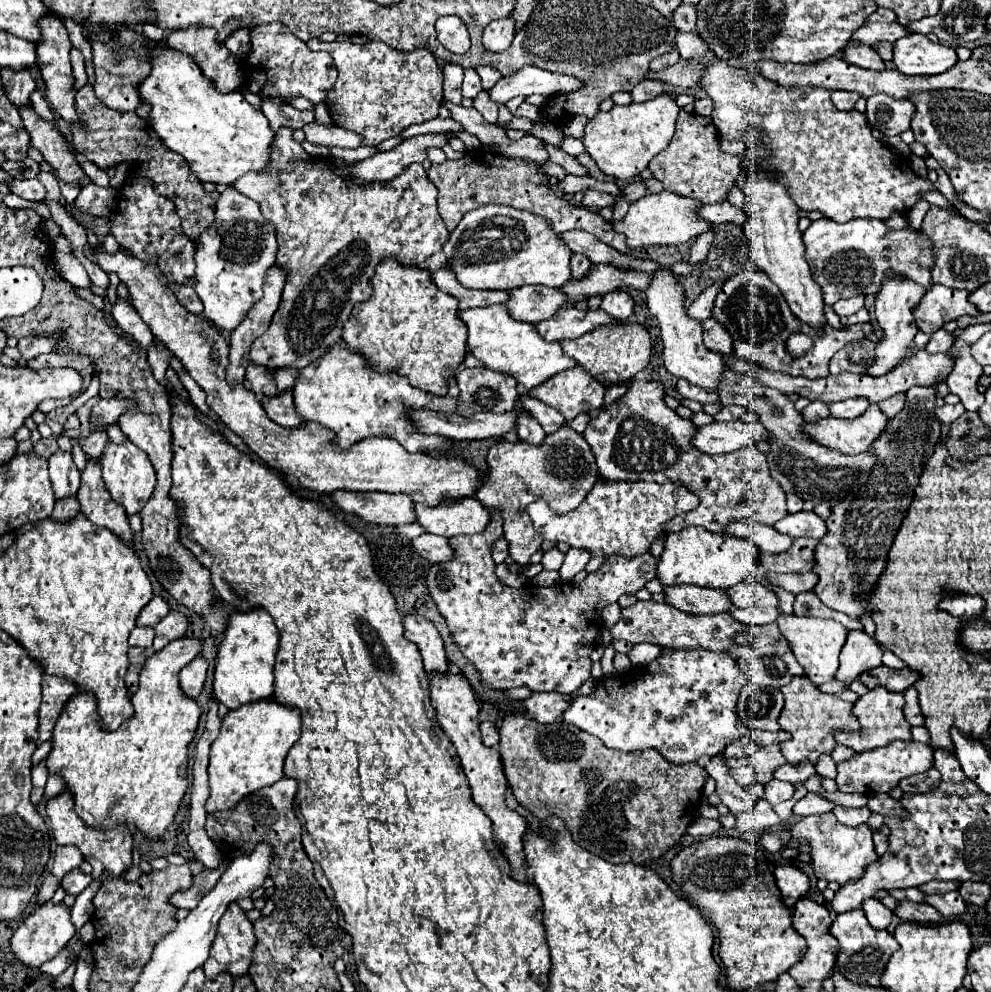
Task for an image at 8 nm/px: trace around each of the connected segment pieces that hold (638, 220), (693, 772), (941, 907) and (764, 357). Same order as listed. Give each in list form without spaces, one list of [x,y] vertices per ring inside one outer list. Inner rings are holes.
[[[662,190],[660,194],[650,194],[630,204],[626,218],[614,224],[614,230],[626,236],[626,244],[630,248],[644,248],[644,246],[654,246],[654,244],[676,244],[678,246],[712,230],[712,224],[698,214],[700,206],[702,204],[694,198]]]
[[[510,704],[498,706],[498,710],[502,714],[502,720],[498,724],[500,754],[504,762],[504,774],[510,782],[514,798],[538,820],[544,820],[548,816],[560,816],[566,824],[566,830],[572,834],[572,840],[588,852],[614,864],[644,864],[670,850],[686,834],[686,828],[694,822],[700,808],[702,788],[708,776],[706,770],[700,768],[696,762],[674,766],[668,764],[664,756],[660,756],[656,750],[610,750],[598,738],[572,724],[538,724],[528,714],[516,712]],[[532,778],[538,778],[534,788]]]
[[[958,892],[928,894],[928,896],[924,896],[924,902],[930,904],[930,906],[934,906],[944,918],[960,916],[960,914],[964,914],[964,910],[966,910],[966,904],[964,904],[964,900],[960,898]]]
[[[744,270],[730,276],[716,296],[712,318],[716,318],[732,334],[734,354],[738,358],[748,358],[748,362],[768,372],[782,372],[782,374],[804,376],[804,378],[828,376],[828,362],[842,346],[846,346],[852,340],[862,340],[866,338],[866,334],[874,332],[870,324],[856,324],[844,330],[834,330],[832,326],[824,326],[824,334],[820,338],[814,328],[802,324],[796,316],[792,316],[786,300],[780,296],[780,290],[760,270]],[[794,332],[802,332],[810,336],[814,342],[810,352],[798,358],[786,350],[786,340]]]

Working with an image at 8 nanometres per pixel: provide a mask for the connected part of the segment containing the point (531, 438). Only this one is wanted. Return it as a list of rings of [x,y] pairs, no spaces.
[[[520,414],[518,416],[518,436],[522,442],[528,442],[528,444],[542,444],[542,440],[546,438],[542,426],[530,416],[530,414]]]

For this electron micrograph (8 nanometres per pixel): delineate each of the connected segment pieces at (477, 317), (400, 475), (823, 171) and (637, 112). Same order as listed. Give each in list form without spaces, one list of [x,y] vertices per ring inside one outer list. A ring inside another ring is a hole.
[[[504,304],[464,310],[464,312],[458,312],[458,316],[462,318],[462,322],[468,328],[470,352],[480,362],[484,362],[486,368],[504,372],[504,374],[510,374],[512,378],[516,378],[516,382],[522,390],[532,390],[532,388],[540,386],[542,382],[546,382],[548,378],[552,378],[554,374],[558,374],[566,368],[572,368],[576,364],[572,358],[568,358],[562,352],[560,342],[542,340],[542,336],[538,334],[534,324],[516,322],[508,314],[508,308]]]
[[[102,244],[84,246],[84,254],[96,262],[104,272],[116,272],[120,282],[128,288],[128,296],[150,326],[152,334],[184,364],[188,374],[196,384],[208,394],[208,406],[222,418],[222,422],[242,438],[242,442],[272,470],[284,474],[286,478],[298,482],[300,488],[312,492],[388,492],[388,494],[408,494],[416,502],[426,506],[438,506],[448,500],[472,498],[482,486],[484,478],[480,472],[466,462],[462,456],[442,454],[432,456],[426,452],[408,452],[396,440],[390,438],[368,438],[354,444],[350,450],[342,450],[332,444],[332,434],[316,422],[306,422],[298,428],[284,428],[266,418],[262,404],[256,400],[256,394],[244,384],[228,384],[224,378],[228,366],[228,344],[212,322],[204,316],[190,314],[184,306],[178,304],[174,292],[168,288],[168,282],[160,268],[154,262],[142,262],[128,256],[124,250],[108,254]]]
[[[676,34],[676,48],[682,58],[702,58],[708,62],[704,70],[704,90],[714,102],[712,122],[718,128],[720,136],[726,140],[742,140],[742,134],[750,124],[762,130],[764,144],[774,152],[770,164],[780,172],[784,182],[790,186],[792,200],[802,210],[818,210],[834,222],[848,222],[852,218],[878,218],[888,220],[894,212],[908,212],[924,190],[934,190],[930,180],[916,176],[910,164],[902,158],[896,164],[896,154],[884,148],[870,132],[866,116],[856,110],[836,110],[830,100],[830,90],[824,88],[786,88],[780,86],[762,74],[750,78],[744,70],[730,66],[724,60],[718,60],[712,52],[706,52],[706,44],[696,34]]]
[[[660,94],[648,102],[642,104],[628,104],[628,106],[614,106],[610,112],[598,112],[588,124],[584,132],[584,148],[594,158],[598,168],[612,178],[628,180],[638,176],[644,168],[648,168],[648,162],[668,148],[674,124],[678,118],[680,108],[676,102]]]

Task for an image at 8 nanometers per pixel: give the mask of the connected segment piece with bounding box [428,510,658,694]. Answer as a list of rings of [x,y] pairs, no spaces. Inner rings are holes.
[[[490,510],[492,522],[488,528],[474,536],[456,536],[450,538],[450,546],[454,548],[454,560],[444,564],[434,564],[428,572],[428,588],[434,598],[440,614],[446,618],[452,638],[460,652],[480,670],[484,684],[496,690],[510,690],[518,686],[526,686],[534,692],[560,692],[572,694],[576,692],[584,680],[590,678],[590,652],[596,648],[596,634],[602,628],[600,612],[604,606],[616,602],[622,594],[636,594],[644,588],[646,582],[656,578],[658,558],[652,554],[642,554],[638,558],[618,558],[612,556],[608,562],[594,574],[588,574],[584,582],[560,582],[548,588],[526,586],[520,590],[502,586],[494,574],[492,560],[492,542],[502,536],[502,520],[496,510]]]

